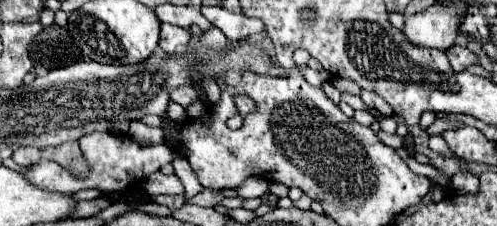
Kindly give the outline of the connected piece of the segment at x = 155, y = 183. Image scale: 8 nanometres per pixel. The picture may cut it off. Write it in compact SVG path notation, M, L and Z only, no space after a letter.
M158 171L158 173L152 173L150 177L146 177L144 191L152 197L154 195L178 195L178 193L184 193L184 187L176 175L162 175Z

